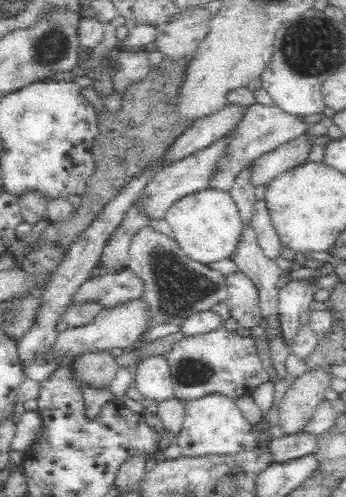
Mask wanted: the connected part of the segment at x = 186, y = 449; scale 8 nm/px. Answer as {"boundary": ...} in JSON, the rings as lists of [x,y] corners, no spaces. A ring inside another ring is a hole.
{"boundary":[[[221,394],[185,402],[181,429],[176,434],[180,455],[198,458],[210,455],[235,455],[244,449],[255,447],[254,428],[242,416],[235,402]]]}

